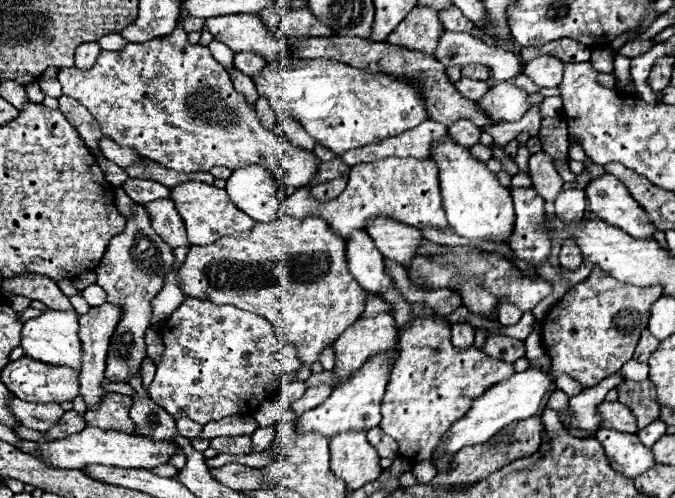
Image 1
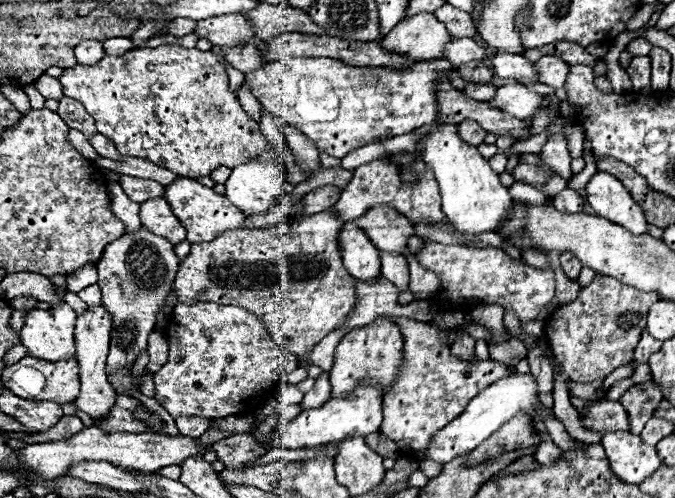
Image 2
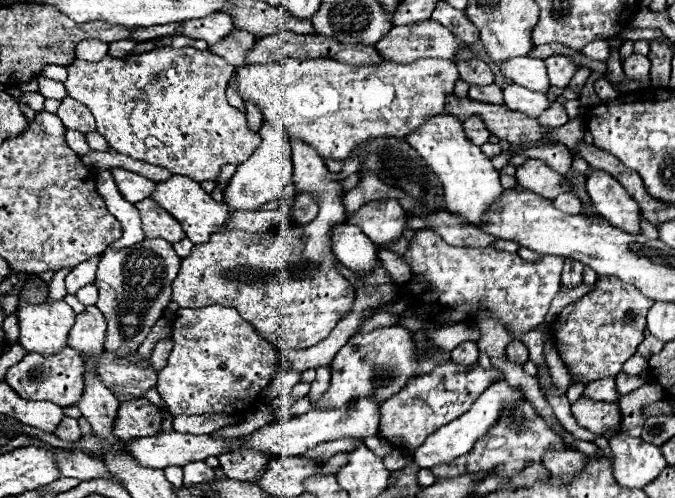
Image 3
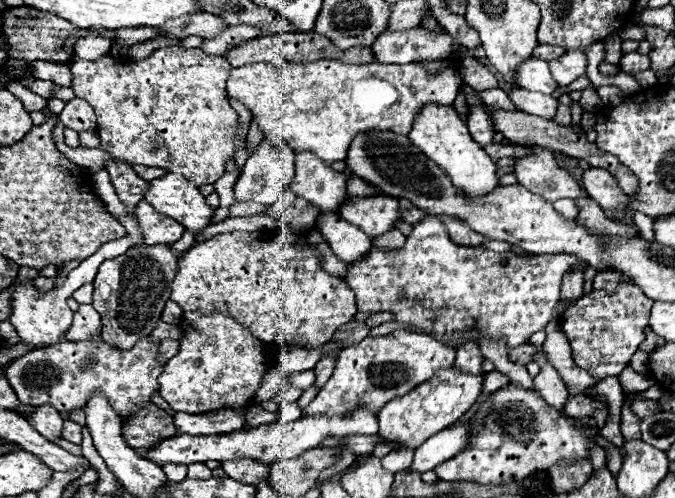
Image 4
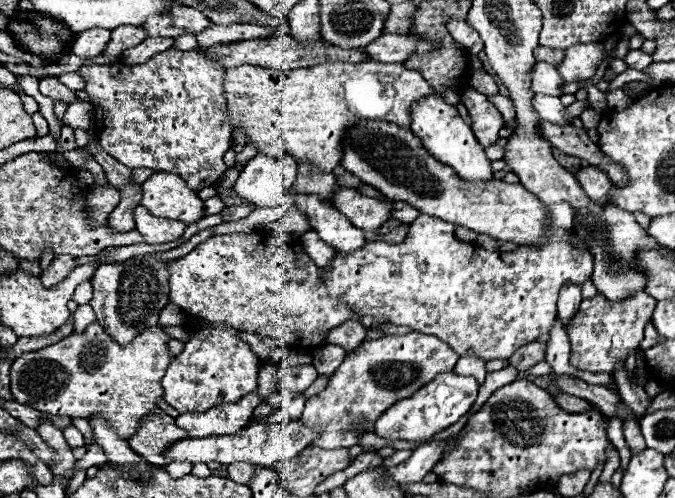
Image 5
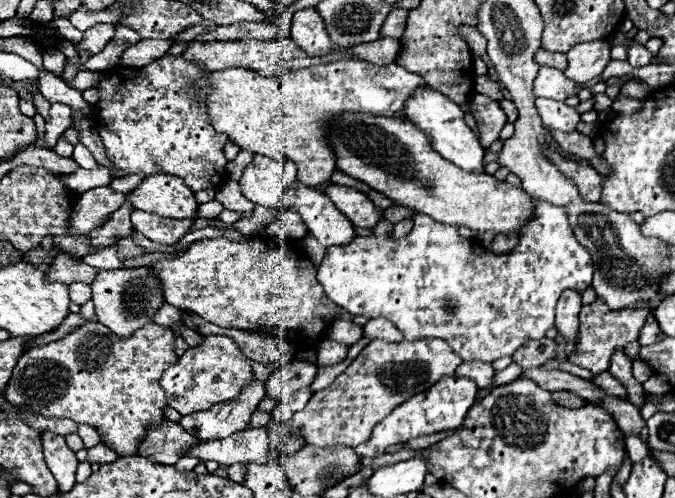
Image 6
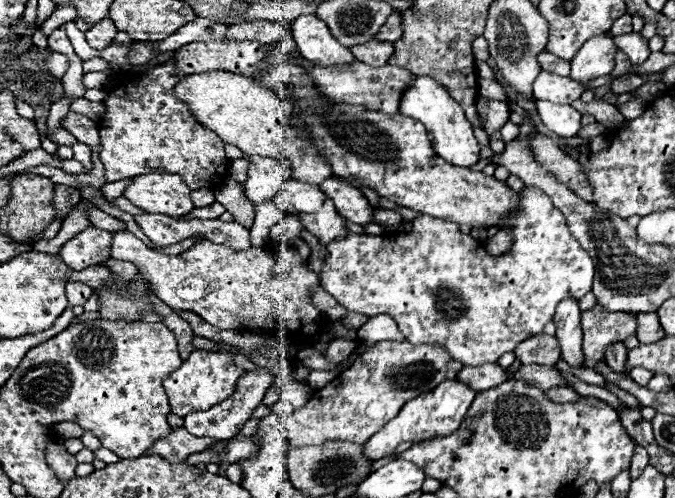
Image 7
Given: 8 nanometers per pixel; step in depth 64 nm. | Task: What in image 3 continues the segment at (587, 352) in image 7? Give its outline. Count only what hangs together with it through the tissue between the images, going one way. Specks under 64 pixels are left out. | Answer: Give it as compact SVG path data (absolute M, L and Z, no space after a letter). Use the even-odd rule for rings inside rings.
M598 278L596 288L592 292L588 292L586 296L576 300L574 304L566 306L552 322L552 334L558 340L558 352L566 364L566 368L574 376L580 376L584 382L592 382L592 380L620 374L624 362L636 354L638 344L644 340L646 314L652 304L654 304L654 300L642 296L632 284L620 282L618 278Z

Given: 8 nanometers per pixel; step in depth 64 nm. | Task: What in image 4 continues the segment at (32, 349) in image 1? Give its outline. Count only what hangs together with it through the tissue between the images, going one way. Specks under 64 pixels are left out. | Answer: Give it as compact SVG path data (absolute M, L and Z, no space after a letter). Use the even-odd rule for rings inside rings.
M98 170L98 172L92 176L92 182L94 182L96 192L104 198L104 202L106 202L106 206L108 206L108 212L110 212L112 216L116 216L118 222L124 224L124 228L128 230L128 236L126 236L124 240L116 240L116 242L108 242L106 246L100 246L100 250L98 250L96 254L92 254L92 258L86 258L78 268L70 270L70 274L66 276L66 280L64 280L64 284L62 284L60 288L54 288L54 290L50 290L50 292L38 292L32 280L24 280L24 282L20 282L20 284L14 282L16 292L12 292L12 296L10 296L10 298L12 298L12 304L10 304L8 322L16 328L18 336L20 336L24 342L28 342L28 344L34 344L34 346L52 346L52 344L58 344L58 342L62 340L64 332L70 328L70 324L72 324L72 314L74 314L74 312L68 308L68 302L66 302L66 300L68 300L80 286L84 286L84 284L88 284L88 282L94 282L94 276L96 276L96 270L98 270L100 262L104 262L104 260L108 260L108 258L116 258L116 256L120 256L120 254L126 254L126 250L128 250L130 246L134 246L134 244L142 244L142 230L140 230L140 226L138 226L138 222L136 222L136 216L134 216L134 214L128 216L128 214L126 214L126 206L124 206L122 202L118 202L118 196L116 196L116 192L114 192L114 188L112 188L112 184L110 184L108 172L106 172L106 170Z

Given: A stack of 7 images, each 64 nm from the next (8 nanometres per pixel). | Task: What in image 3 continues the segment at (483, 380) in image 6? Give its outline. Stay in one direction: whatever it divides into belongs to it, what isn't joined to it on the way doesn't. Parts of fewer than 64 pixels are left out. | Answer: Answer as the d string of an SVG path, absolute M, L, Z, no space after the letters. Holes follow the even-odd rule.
M462 342L452 350L452 360L460 362L462 366L476 366L478 364L478 346L476 342Z

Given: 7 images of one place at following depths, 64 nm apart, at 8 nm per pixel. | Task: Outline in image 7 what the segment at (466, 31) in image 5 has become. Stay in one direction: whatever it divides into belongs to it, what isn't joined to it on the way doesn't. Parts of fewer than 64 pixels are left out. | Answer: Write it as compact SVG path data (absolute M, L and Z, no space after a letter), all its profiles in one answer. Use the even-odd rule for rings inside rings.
M478 36L478 38L472 42L472 50L474 50L476 60L480 60L480 62L486 62L486 60L490 58L490 54L488 54L488 46L486 46L486 40L484 40L482 36Z

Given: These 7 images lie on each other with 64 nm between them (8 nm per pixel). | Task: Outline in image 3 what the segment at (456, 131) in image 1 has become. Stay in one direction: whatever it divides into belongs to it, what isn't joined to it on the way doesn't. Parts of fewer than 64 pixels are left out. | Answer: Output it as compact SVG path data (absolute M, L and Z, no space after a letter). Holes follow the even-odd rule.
M472 116L472 118L468 118L468 120L464 122L464 132L466 132L466 136L468 136L474 144L478 144L478 146L486 144L488 138L490 138L490 130L486 128L484 120L480 120L478 116Z

